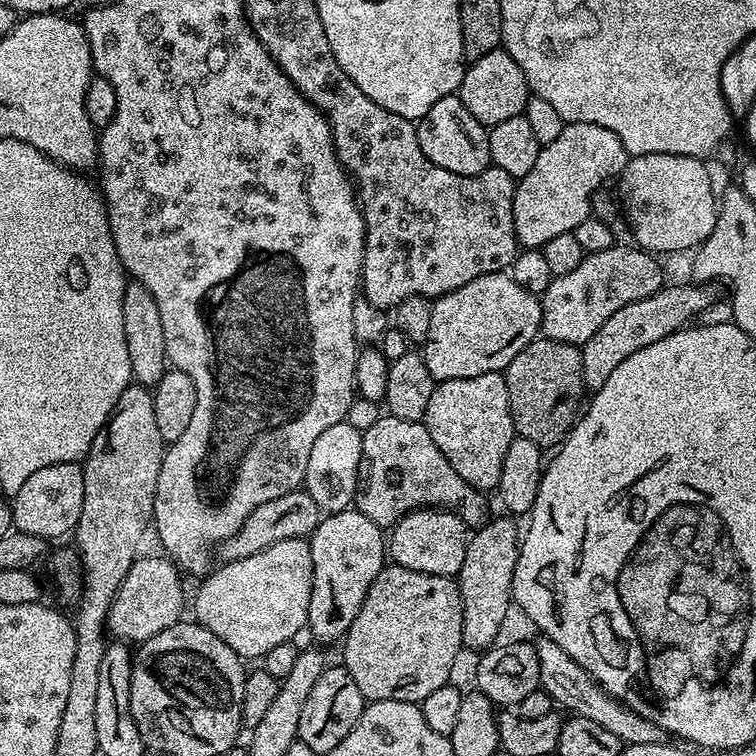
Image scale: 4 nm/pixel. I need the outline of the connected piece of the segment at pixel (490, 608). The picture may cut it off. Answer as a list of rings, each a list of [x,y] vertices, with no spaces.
[[[512,518],[504,519],[508,520],[489,519],[469,535],[466,558],[462,562],[462,570],[458,574],[462,606],[464,607],[462,610],[462,634],[465,645],[469,649],[472,647],[487,650],[497,643],[498,637],[496,635],[499,634],[500,627],[503,626],[504,619],[508,616],[508,604],[510,608],[513,603],[512,579],[514,578],[514,566],[518,562],[520,549],[518,547],[518,532],[516,536],[517,521]]]

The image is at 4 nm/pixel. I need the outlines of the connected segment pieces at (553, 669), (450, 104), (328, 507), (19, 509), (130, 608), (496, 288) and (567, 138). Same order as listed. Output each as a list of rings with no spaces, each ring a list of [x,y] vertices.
[[[540,638],[540,641],[535,641],[534,647],[540,663],[540,687],[550,694],[550,698],[561,709],[569,708],[569,713],[590,718],[590,722],[598,722],[598,726],[610,730],[610,734],[617,736],[625,745],[665,743],[666,734],[661,728],[605,692],[585,668],[578,666],[578,662],[574,662],[574,658],[570,658],[570,654],[558,646],[558,642]]]
[[[453,94],[434,102],[434,106],[416,124],[418,146],[434,166],[442,166],[442,170],[450,170],[454,174],[473,176],[486,170],[492,164],[490,158],[490,142],[488,128]]]
[[[345,420],[334,423],[329,429],[322,430],[314,442],[307,459],[303,487],[310,498],[319,506],[321,513],[332,515],[347,511],[355,501],[357,488],[357,470],[361,462],[361,429]]]
[[[55,463],[30,474],[10,502],[13,529],[47,540],[54,540],[66,533],[69,535],[81,517],[84,493],[85,478],[81,463]]]
[[[141,555],[132,563],[118,594],[110,606],[107,631],[120,642],[143,642],[162,634],[170,626],[181,623],[184,612],[182,573],[167,555]]]
[[[507,271],[491,272],[450,290],[445,296],[431,301],[430,330],[422,343],[422,355],[426,370],[430,370],[433,381],[453,380],[454,378],[478,378],[478,374],[503,373],[514,354],[522,351],[530,341],[541,335],[542,306],[540,296],[530,290],[522,290],[518,282]]]
[[[590,122],[565,124],[554,142],[543,145],[530,174],[519,177],[514,194],[516,243],[524,250],[543,249],[550,238],[573,232],[578,222],[592,215],[592,197],[601,191],[603,180],[619,177],[629,162],[628,152],[614,130]]]

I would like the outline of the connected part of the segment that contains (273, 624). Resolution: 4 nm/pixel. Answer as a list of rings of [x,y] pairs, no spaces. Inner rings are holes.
[[[307,539],[274,542],[258,554],[250,554],[250,558],[221,565],[199,581],[195,623],[210,630],[210,634],[218,634],[242,658],[263,658],[274,646],[291,644],[300,631],[305,631],[312,589],[312,555]]]

